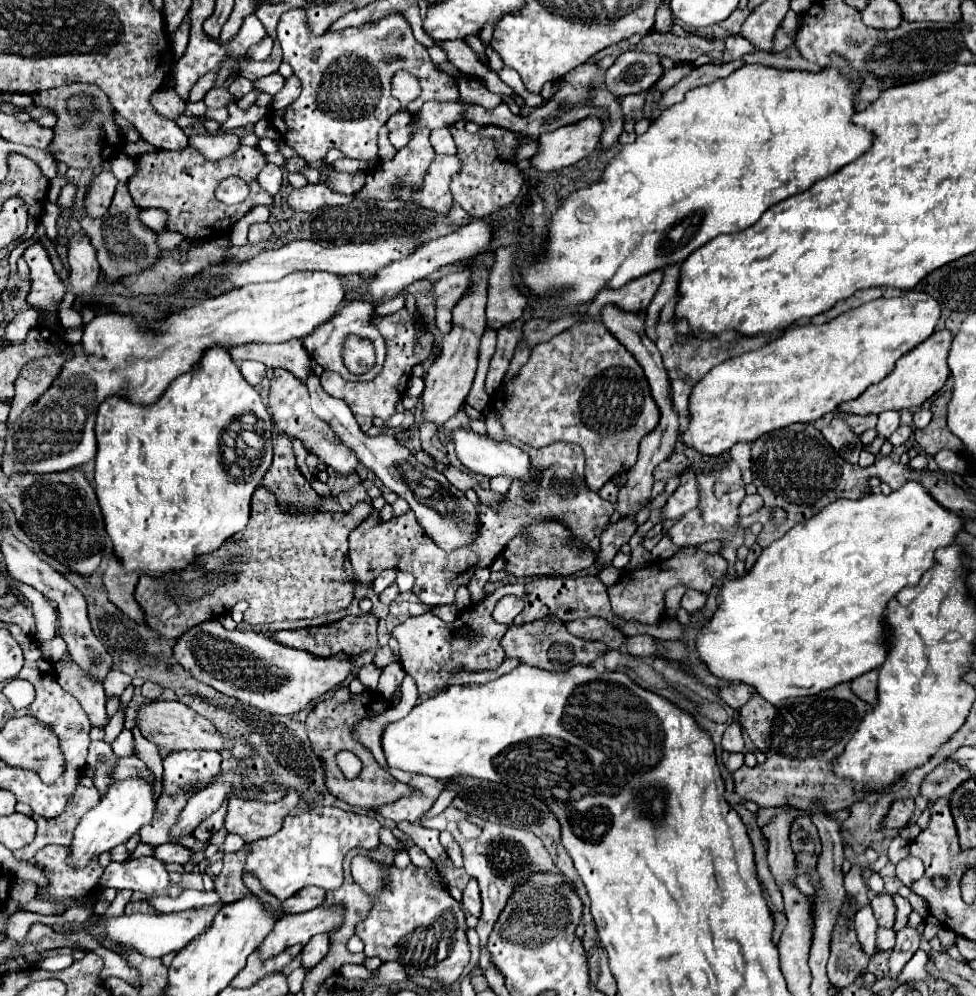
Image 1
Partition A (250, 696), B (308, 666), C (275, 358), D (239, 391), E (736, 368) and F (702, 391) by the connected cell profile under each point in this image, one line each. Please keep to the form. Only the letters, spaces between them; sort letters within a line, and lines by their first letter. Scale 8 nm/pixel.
A B
C
D
E F

